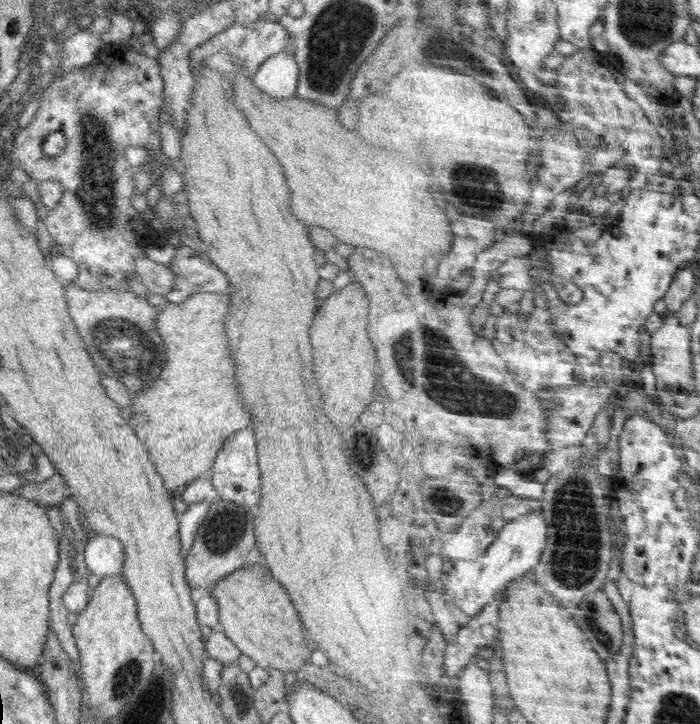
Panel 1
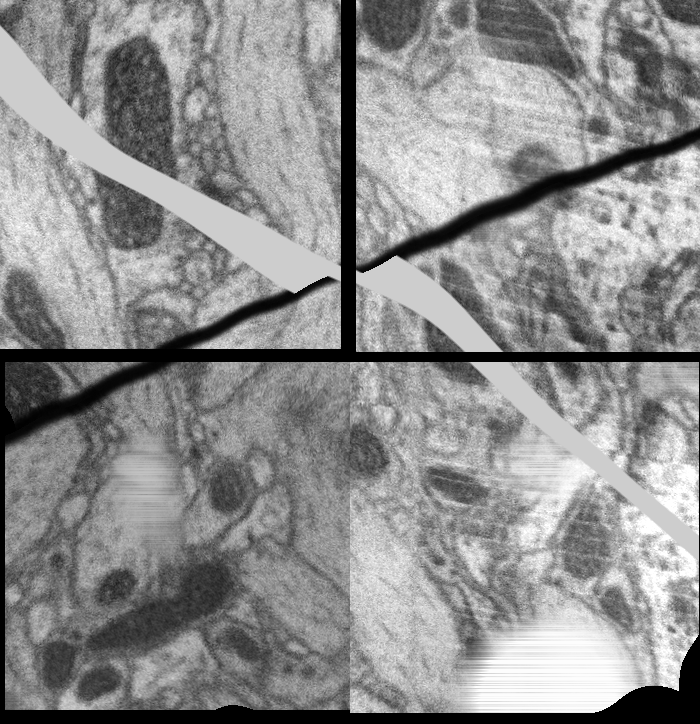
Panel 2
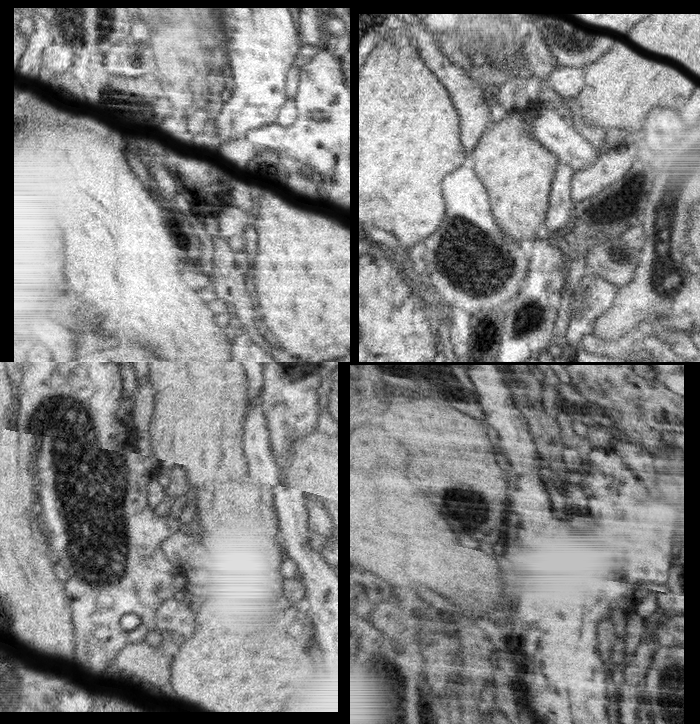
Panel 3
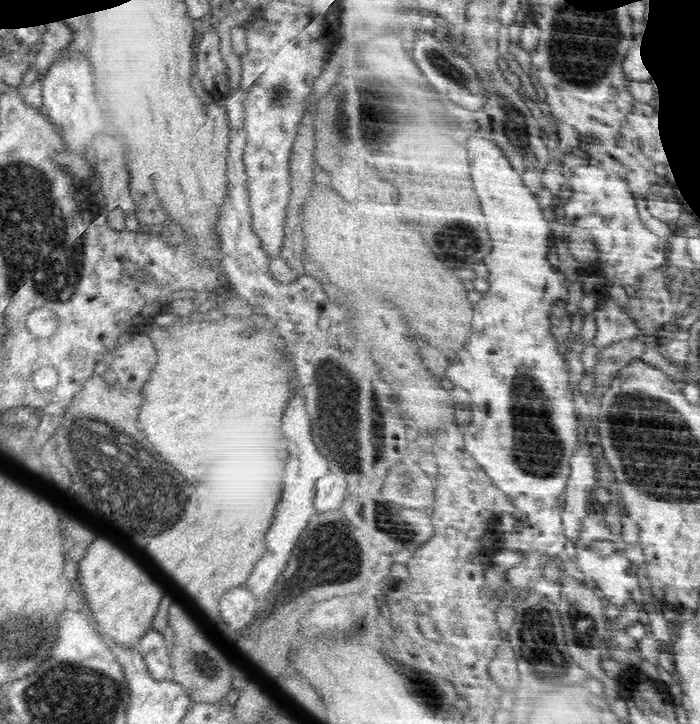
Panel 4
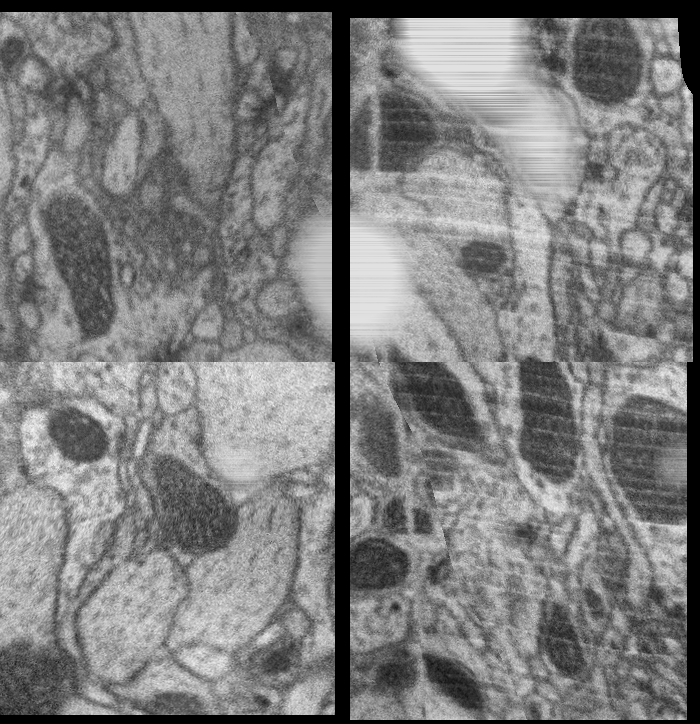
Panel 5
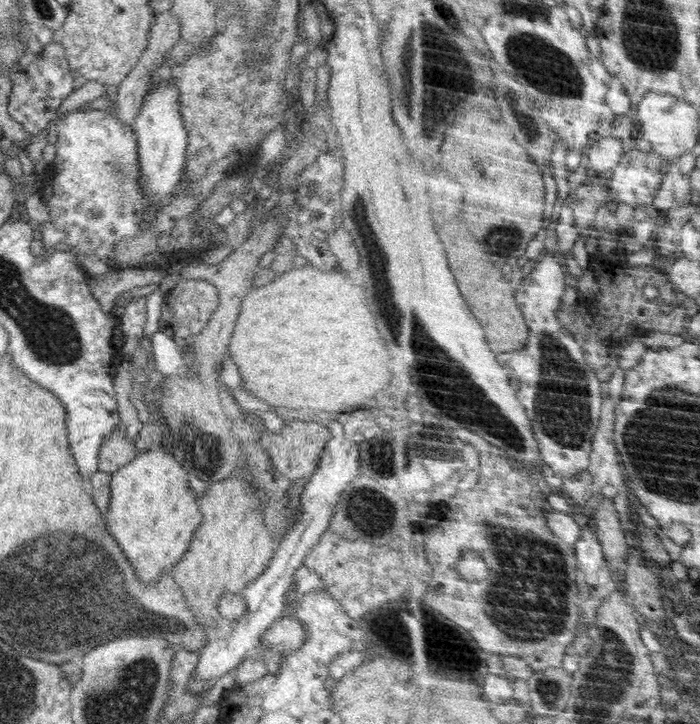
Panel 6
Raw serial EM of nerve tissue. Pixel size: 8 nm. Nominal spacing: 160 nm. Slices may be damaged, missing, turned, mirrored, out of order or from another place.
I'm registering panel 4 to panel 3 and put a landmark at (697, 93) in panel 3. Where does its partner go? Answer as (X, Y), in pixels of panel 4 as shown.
(259, 560)

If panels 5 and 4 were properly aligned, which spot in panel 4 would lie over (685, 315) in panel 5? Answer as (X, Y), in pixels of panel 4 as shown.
(685, 296)

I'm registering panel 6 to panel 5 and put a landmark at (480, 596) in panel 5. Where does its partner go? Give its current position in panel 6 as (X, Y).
(490, 578)

